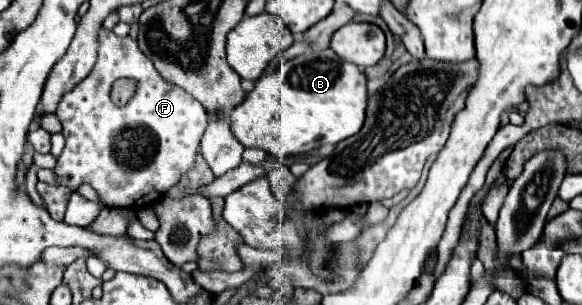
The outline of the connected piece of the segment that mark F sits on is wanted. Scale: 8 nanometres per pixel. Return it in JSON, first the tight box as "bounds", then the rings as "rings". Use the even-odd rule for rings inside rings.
{"bounds":[53,28,207,208],"rings":[[[105,28],[99,30],[97,62],[91,74],[81,80],[69,94],[65,94],[61,106],[57,108],[57,118],[63,124],[65,136],[65,148],[53,168],[59,186],[77,192],[81,184],[89,184],[97,192],[99,202],[107,208],[142,208],[158,202],[179,182],[181,174],[191,170],[201,136],[207,128],[207,112],[201,102],[197,102],[185,90],[163,80],[153,62],[141,54],[135,40],[129,36],[119,38]],[[119,78],[131,78],[137,84],[135,96],[125,106],[115,106],[111,102],[111,86]]]}

